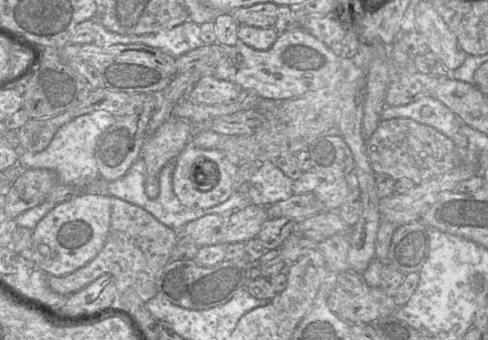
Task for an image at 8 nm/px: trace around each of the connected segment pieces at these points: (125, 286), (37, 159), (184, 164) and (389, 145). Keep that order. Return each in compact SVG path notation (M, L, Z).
M111 197L111 221L106 242L100 253L88 264L71 274L62 277L48 277L49 288L60 295L69 296L98 279L103 275L111 275L115 280L119 296L126 293L137 293L140 299L147 303L157 294L157 281L162 269L171 260L178 232L165 226L144 209L124 200Z
M94 111L79 116L59 128L43 151L32 153L20 150L18 165L26 169L54 171L58 176L59 184L84 188L99 177L95 157L96 143L115 119L116 117L107 111Z
M192 139L175 159L172 188L182 205L192 210L207 209L225 202L235 190L238 166L220 149L204 149L193 145Z
M409 118L381 120L365 145L374 172L388 174L395 181L406 177L417 185L448 172L458 164L457 147L452 139Z

